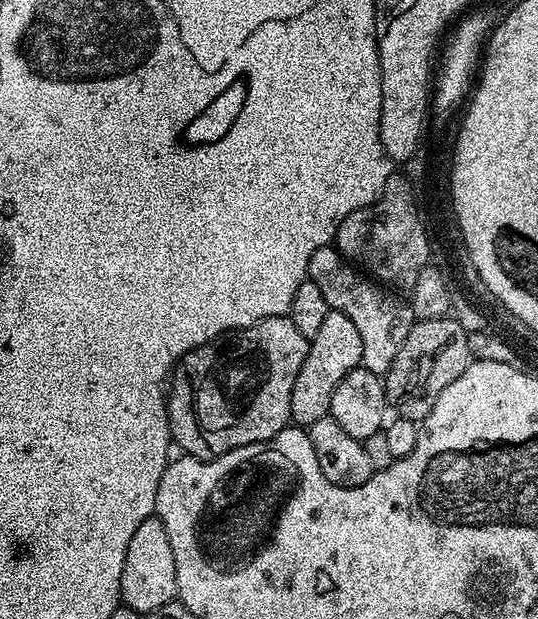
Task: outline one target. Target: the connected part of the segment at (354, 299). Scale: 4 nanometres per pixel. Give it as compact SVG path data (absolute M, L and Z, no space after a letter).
M335 246L321 247L312 255L307 276L319 286L324 301L332 311L344 313L356 329L361 341L361 366L383 376L395 360L396 353L404 343L416 320L409 300L396 296L385 286L376 284L360 272L337 251Z

